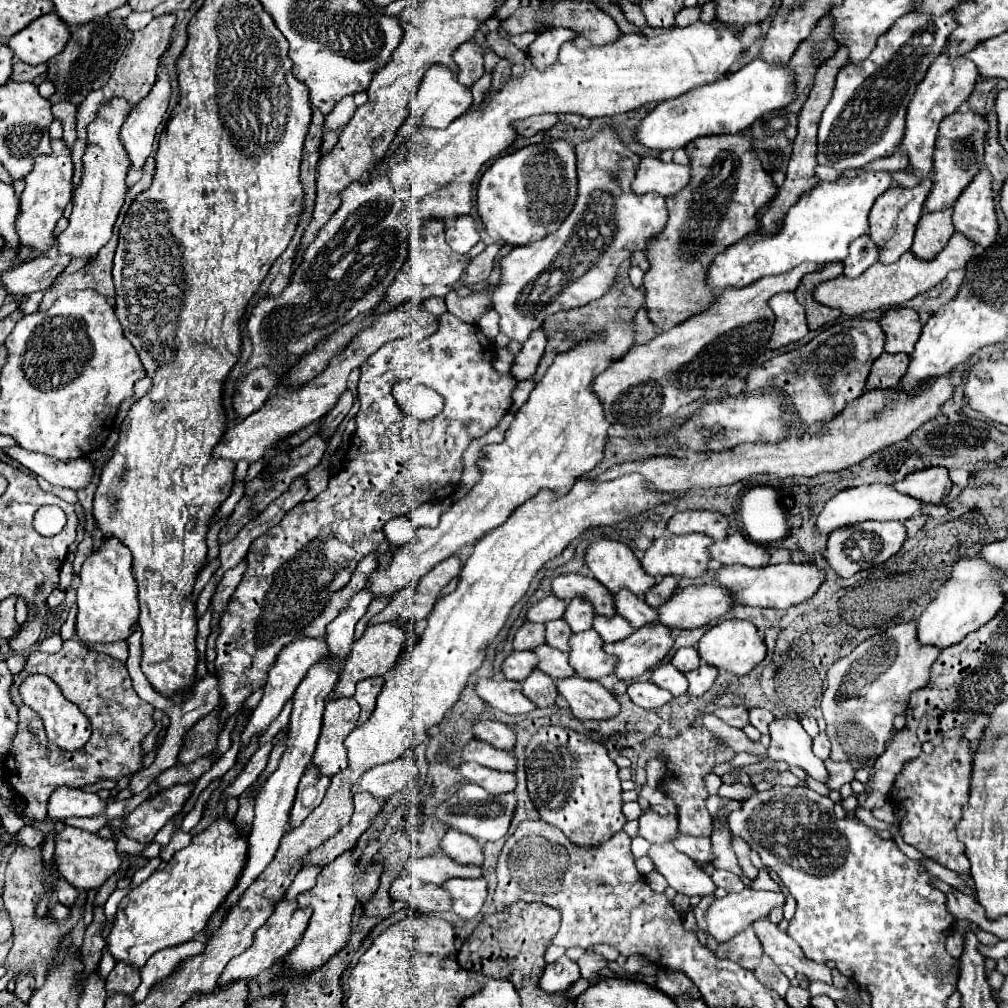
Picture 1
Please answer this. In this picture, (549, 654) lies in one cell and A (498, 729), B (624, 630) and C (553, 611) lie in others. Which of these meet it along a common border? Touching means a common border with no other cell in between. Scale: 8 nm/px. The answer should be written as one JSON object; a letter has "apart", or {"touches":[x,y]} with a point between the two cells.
{"A":"apart","B":"apart","C":"apart"}

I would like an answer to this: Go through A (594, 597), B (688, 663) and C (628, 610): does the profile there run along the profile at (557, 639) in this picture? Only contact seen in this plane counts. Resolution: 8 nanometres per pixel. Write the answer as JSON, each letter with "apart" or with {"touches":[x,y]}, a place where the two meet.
{"A":"apart","B":"apart","C":"apart"}

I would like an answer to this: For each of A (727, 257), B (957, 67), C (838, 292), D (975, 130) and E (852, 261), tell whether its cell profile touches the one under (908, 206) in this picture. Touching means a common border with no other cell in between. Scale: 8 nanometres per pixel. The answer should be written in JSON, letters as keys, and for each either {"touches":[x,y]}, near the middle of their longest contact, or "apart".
{"A":{"touches":[873,205]},"B":{"touches":[911,187]},"C":{"touches":[892,262]},"D":{"touches":[928,194]},"E":{"touches":[875,244]}}

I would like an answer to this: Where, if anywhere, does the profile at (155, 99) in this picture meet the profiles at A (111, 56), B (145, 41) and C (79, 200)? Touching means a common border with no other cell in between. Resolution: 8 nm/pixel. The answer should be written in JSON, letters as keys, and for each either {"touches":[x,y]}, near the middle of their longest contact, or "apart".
{"A":"apart","B":{"touches":[152,86]},"C":{"touches":[121,139]}}

